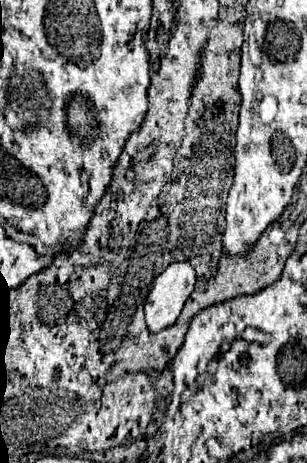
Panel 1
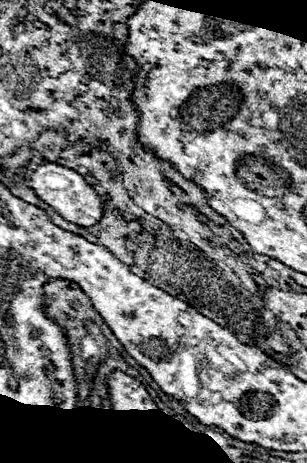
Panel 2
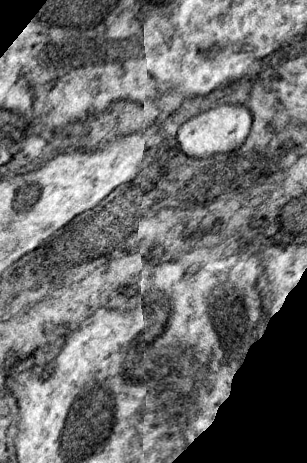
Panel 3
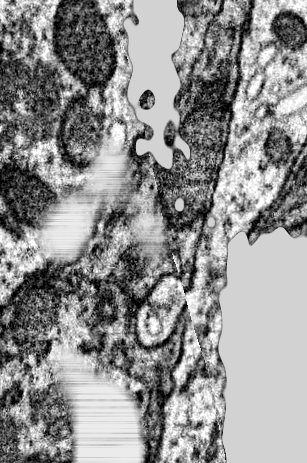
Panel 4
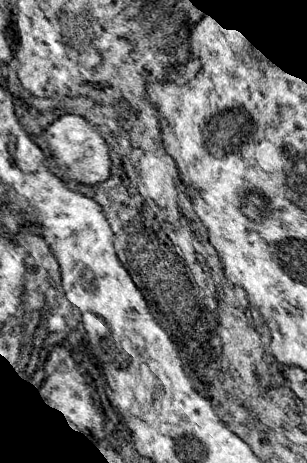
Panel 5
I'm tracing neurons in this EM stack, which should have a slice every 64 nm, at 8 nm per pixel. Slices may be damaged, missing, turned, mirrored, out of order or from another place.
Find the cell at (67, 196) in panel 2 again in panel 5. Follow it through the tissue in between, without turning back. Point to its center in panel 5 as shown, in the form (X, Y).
(80, 151)

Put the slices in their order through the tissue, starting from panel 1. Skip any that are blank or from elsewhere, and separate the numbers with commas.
1, 3, 4, 2, 5

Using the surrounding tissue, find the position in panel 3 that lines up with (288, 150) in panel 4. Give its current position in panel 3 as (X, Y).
(23, 183)

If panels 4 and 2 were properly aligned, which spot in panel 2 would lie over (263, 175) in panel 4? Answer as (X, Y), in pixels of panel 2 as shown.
(139, 326)

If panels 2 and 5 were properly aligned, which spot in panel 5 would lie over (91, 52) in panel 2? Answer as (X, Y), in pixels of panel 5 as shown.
(159, 24)

